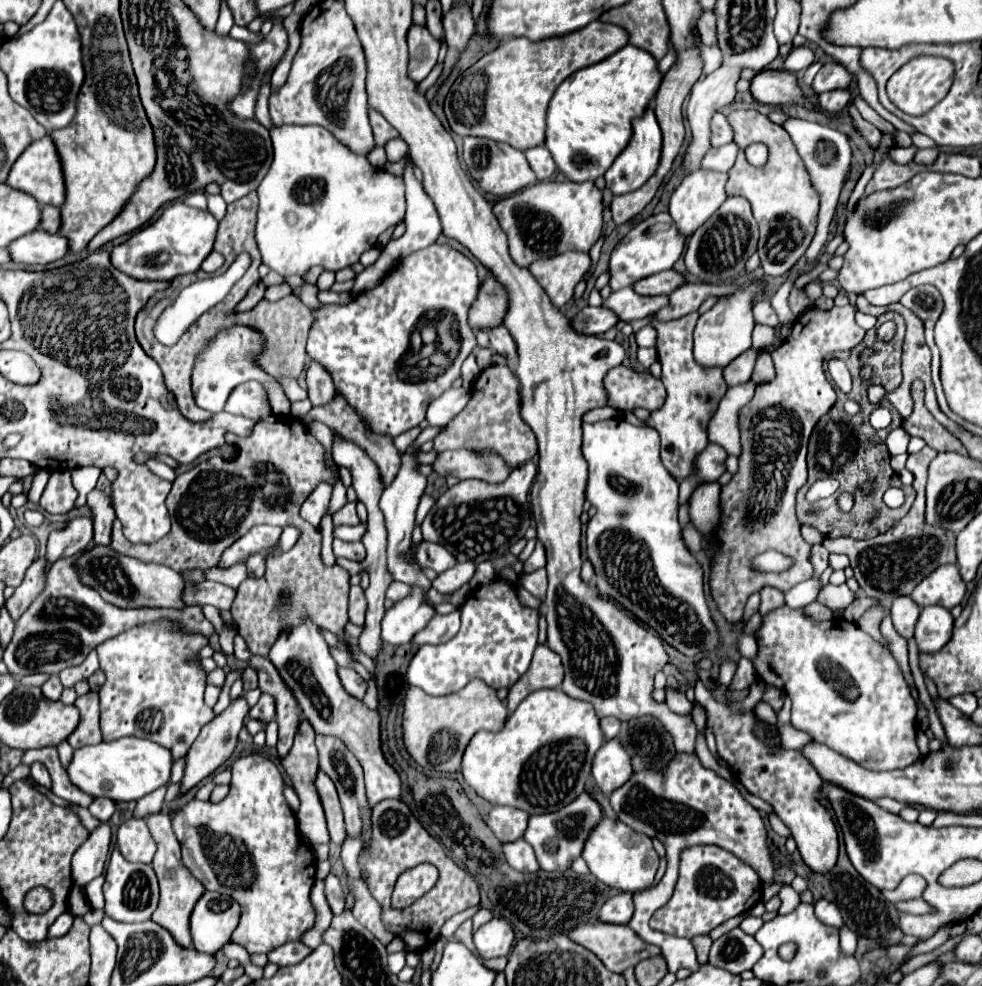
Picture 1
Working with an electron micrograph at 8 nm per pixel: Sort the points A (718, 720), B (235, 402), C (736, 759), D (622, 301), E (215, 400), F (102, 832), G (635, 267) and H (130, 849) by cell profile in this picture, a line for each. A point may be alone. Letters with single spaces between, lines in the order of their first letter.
A C
B
D
E
F
G
H

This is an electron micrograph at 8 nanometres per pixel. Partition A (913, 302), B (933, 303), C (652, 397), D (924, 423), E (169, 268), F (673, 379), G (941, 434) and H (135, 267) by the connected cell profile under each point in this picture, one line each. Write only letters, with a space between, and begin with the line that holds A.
A B
C
D G
E H
F

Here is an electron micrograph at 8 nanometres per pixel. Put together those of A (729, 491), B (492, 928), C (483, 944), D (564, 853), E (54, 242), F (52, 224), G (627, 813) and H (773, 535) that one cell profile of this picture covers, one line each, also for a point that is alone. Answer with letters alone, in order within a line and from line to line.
A H
B C
D
E
F
G

